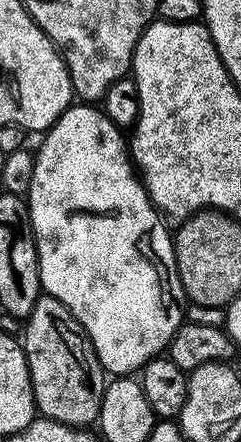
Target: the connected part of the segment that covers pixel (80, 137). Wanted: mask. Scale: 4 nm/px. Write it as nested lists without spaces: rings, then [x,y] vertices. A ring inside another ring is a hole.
[[[75,103],[67,108],[62,115],[60,115],[53,124],[51,124],[50,129],[46,130],[42,134],[41,140],[43,142],[39,145],[39,151],[34,154],[34,163],[32,171],[32,181],[31,186],[27,189],[25,194],[25,200],[27,202],[27,210],[31,216],[31,231],[35,235],[35,246],[37,247],[37,255],[39,256],[39,274],[41,275],[41,283],[43,284],[43,293],[49,297],[57,298],[61,303],[65,303],[65,307],[69,307],[69,311],[74,317],[79,320],[81,327],[85,332],[87,332],[87,338],[90,339],[91,345],[95,349],[95,354],[97,359],[101,364],[103,364],[104,370],[111,375],[135,375],[142,370],[145,363],[149,363],[153,358],[160,356],[166,350],[167,346],[170,345],[173,335],[178,331],[183,324],[185,324],[185,298],[183,296],[183,288],[181,287],[181,279],[179,278],[179,272],[175,266],[175,242],[173,240],[172,230],[169,228],[167,230],[168,222],[164,220],[158,209],[151,201],[150,195],[147,194],[147,190],[144,189],[142,180],[137,176],[137,170],[129,156],[129,145],[125,140],[125,133],[122,128],[118,125],[114,125],[107,114],[103,112],[102,108],[96,107],[91,103]]]

